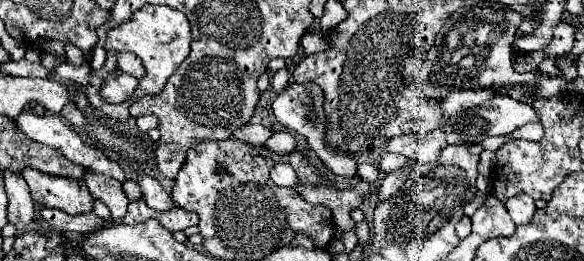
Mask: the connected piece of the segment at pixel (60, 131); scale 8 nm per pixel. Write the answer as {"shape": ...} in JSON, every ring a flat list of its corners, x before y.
{"shape":[[24,111,24,113,20,113,20,117,16,119,16,125,18,125,18,129,20,129,22,133,26,133,30,139,60,149,60,151,62,151,72,163,76,163,76,165,92,167,94,171,104,173,104,175,110,175,110,177,114,177,114,179,118,179,118,181,124,181,124,179,126,179,122,167,120,167,116,161,110,161,108,157,104,157,96,147,90,147,68,123,62,121,60,115,44,115,44,117,38,117,38,115,30,113,30,111]]}

